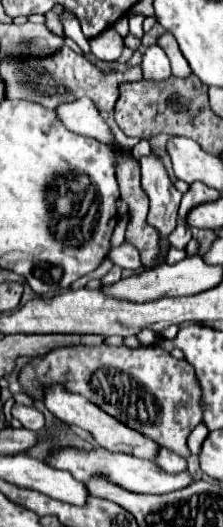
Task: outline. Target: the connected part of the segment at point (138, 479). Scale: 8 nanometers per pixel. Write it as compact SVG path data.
M60 449L50 457L50 465L56 469L64 469L70 471L74 479L78 481L88 481L94 475L104 475L110 481L114 481L116 485L134 491L134 493L154 493L154 495L162 495L162 493L170 493L170 491L178 491L186 485L190 485L194 481L194 477L190 473L166 473L164 469L158 469L158 465L150 459L136 459L132 455L124 455L124 453L110 453L106 449L92 449L92 451L80 451L80 449Z

